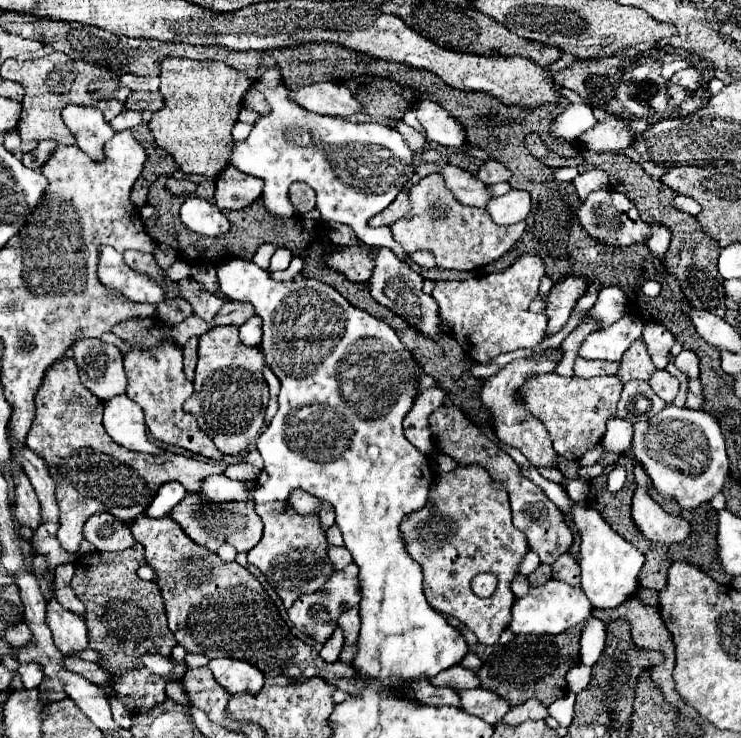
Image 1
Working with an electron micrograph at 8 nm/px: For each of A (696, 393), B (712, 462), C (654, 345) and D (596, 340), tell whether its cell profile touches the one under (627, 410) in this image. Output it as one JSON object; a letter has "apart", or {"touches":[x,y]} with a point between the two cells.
{"A":"apart","B":{"touches":[652,416]},"C":"apart","D":"apart"}

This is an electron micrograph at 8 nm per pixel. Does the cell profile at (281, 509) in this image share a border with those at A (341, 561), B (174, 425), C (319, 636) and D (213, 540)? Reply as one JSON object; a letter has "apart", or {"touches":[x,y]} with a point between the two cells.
{"A":{"touches":[330,559]},"B":"apart","C":{"touches":[312,593]},"D":{"touches":[262,532]}}

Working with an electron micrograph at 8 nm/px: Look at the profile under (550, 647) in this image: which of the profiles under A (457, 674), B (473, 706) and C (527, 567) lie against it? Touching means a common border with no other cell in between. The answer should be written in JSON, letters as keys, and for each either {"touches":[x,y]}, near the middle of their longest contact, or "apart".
{"A":{"touches":[477,678]},"B":{"touches":[496,695]},"C":"apart"}

